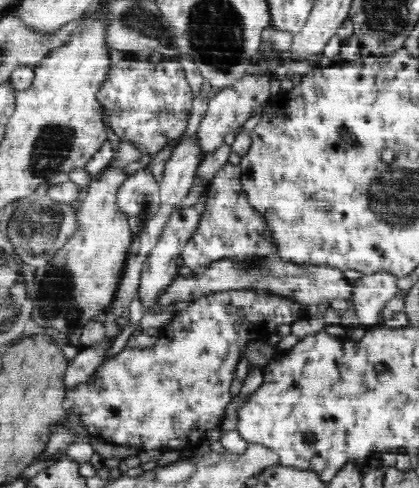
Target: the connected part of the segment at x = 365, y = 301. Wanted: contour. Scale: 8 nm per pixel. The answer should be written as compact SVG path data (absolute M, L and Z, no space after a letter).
M380 268L380 270L372 272L372 274L364 274L362 278L355 282L356 290L354 290L353 302L360 322L357 326L363 326L367 329L375 327L378 323L380 310L386 306L387 302L400 294L400 276L391 270Z

